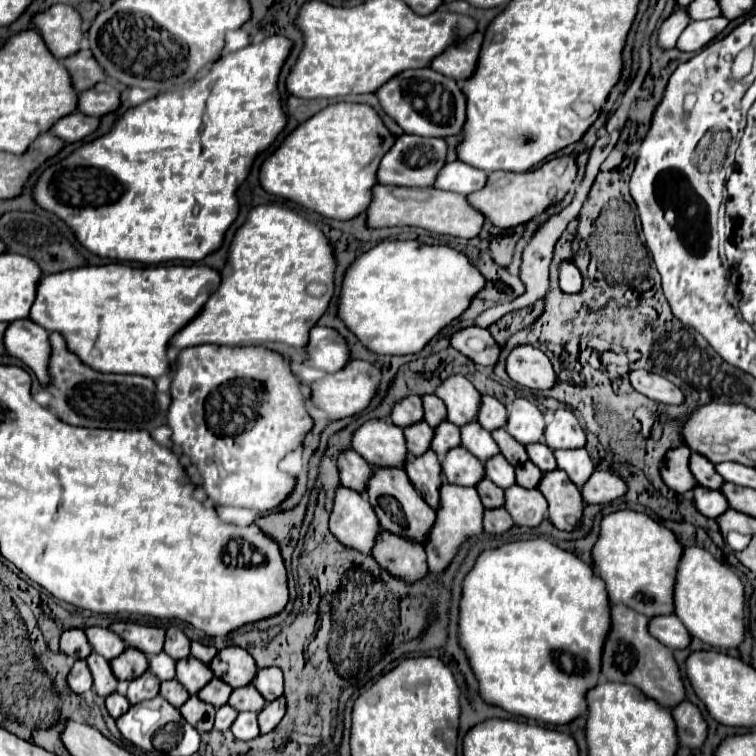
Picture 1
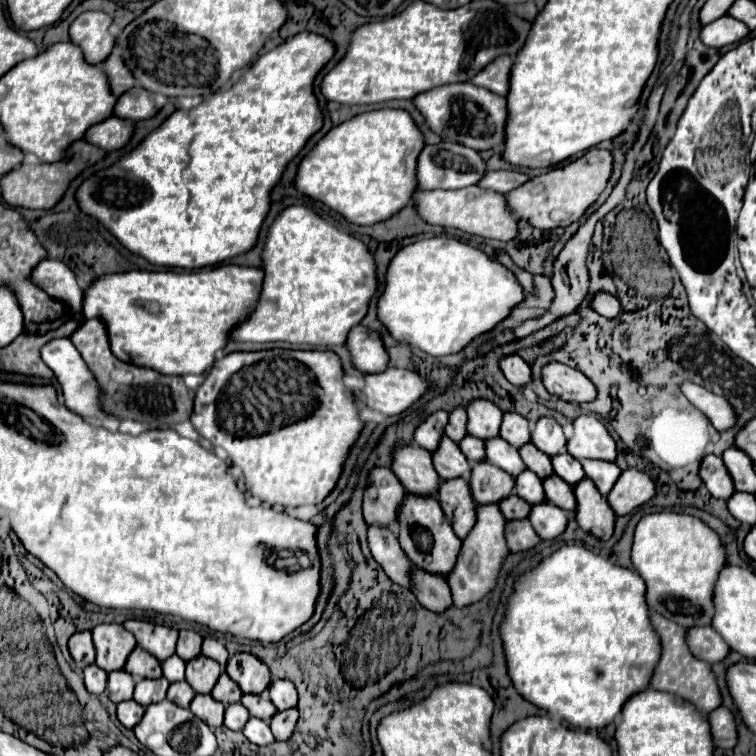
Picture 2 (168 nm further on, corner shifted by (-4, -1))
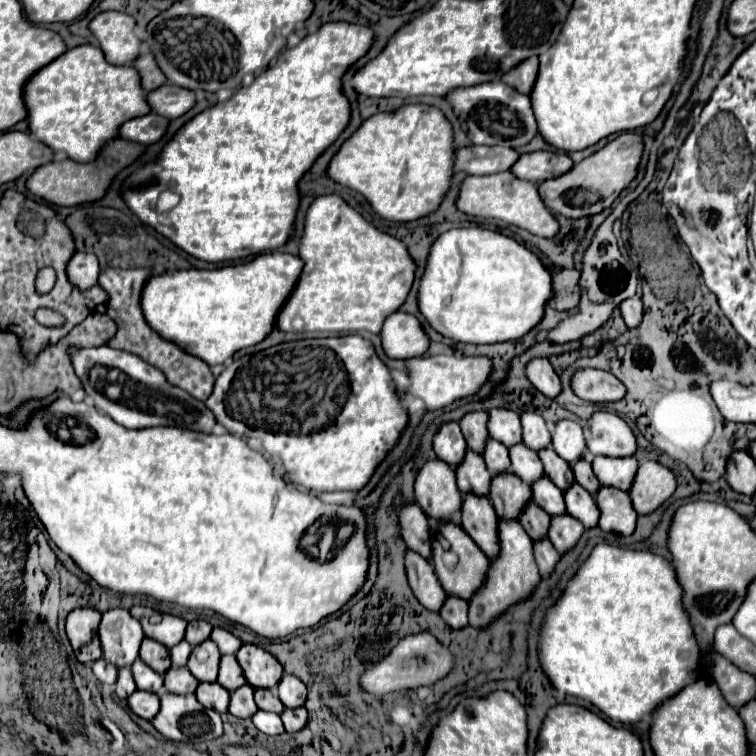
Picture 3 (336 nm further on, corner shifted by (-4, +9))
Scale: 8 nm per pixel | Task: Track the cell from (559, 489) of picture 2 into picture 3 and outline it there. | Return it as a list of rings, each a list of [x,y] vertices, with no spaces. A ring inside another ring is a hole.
[[[576,483],[572,485],[572,489],[568,489],[568,493],[564,493],[564,499],[566,499],[568,513],[576,517],[586,529],[592,529],[598,525],[600,509],[596,507],[596,499],[586,489],[582,489]]]

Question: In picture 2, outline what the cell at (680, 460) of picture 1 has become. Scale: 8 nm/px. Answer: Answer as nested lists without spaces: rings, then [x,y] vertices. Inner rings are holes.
[[[706,455],[700,463],[702,465],[698,469],[698,475],[704,487],[708,489],[708,493],[716,499],[726,499],[728,495],[732,495],[734,487],[732,487],[732,481],[728,479],[726,467],[722,465],[722,459],[716,455]]]

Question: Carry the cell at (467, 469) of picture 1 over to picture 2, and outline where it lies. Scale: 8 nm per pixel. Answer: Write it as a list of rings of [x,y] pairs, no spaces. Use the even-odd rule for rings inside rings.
[[[478,461],[472,467],[468,485],[476,503],[498,503],[498,499],[510,495],[514,487],[514,477],[500,467],[490,465],[488,461]]]

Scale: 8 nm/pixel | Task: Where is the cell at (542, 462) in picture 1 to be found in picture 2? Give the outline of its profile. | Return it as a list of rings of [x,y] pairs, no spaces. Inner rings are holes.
[[[568,453],[552,455],[550,461],[552,461],[552,467],[554,467],[554,473],[556,473],[558,477],[562,477],[568,485],[578,483],[578,481],[584,477],[584,471],[582,471],[582,467],[580,467],[580,461],[572,459],[572,455],[568,455]]]

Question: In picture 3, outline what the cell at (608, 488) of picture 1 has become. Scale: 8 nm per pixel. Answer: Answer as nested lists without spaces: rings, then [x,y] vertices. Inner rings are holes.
[[[646,461],[646,463],[640,463],[636,481],[630,489],[630,497],[632,497],[634,509],[640,515],[650,515],[664,501],[668,501],[674,491],[676,491],[674,473],[658,461]]]

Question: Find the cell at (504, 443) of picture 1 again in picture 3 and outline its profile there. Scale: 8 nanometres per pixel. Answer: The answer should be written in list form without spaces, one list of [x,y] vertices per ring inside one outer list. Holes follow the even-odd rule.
[[[550,447],[550,449],[544,449],[544,451],[540,451],[538,453],[540,455],[540,461],[544,463],[544,469],[546,469],[546,475],[550,477],[550,481],[558,487],[558,489],[562,489],[562,491],[566,491],[568,487],[572,487],[574,485],[574,473],[572,473],[572,467],[562,459],[562,457],[558,457],[556,455],[556,451]]]

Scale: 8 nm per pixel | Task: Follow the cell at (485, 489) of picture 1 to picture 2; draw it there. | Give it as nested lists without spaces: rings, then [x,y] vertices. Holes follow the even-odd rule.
[[[510,495],[510,497],[506,497],[506,499],[502,499],[502,501],[498,503],[498,507],[500,507],[500,511],[502,511],[502,515],[504,515],[506,519],[526,517],[526,515],[528,515],[528,505],[530,505],[530,503],[526,503],[526,501],[520,499],[518,495]]]

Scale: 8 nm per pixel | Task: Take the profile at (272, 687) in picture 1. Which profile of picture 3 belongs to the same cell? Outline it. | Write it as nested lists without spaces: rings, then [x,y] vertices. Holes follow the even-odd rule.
[[[284,675],[278,683],[278,697],[286,707],[298,709],[306,703],[306,685],[294,675]]]

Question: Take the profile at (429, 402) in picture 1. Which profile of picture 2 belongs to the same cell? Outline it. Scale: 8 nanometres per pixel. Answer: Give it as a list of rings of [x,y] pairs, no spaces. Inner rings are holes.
[[[456,407],[448,415],[448,425],[446,425],[446,435],[452,441],[460,441],[460,435],[466,435],[466,411],[462,407]]]

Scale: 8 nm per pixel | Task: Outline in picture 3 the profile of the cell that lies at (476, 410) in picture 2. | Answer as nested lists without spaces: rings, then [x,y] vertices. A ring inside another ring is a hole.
[[[492,409],[488,413],[490,413],[488,431],[492,439],[504,443],[506,447],[514,447],[522,443],[522,423],[518,413],[508,409]]]

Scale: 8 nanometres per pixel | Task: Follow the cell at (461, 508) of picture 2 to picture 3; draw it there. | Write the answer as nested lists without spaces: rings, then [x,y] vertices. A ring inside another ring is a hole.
[[[464,497],[462,529],[490,559],[496,559],[500,553],[498,523],[500,519],[486,497]]]

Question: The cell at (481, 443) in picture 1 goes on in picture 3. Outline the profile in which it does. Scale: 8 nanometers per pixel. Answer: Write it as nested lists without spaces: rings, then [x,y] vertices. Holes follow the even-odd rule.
[[[514,445],[510,451],[510,459],[512,459],[512,467],[510,471],[514,475],[518,475],[522,481],[526,483],[534,483],[538,479],[544,477],[544,467],[542,467],[542,461],[538,457],[536,451],[528,449],[526,445]]]

